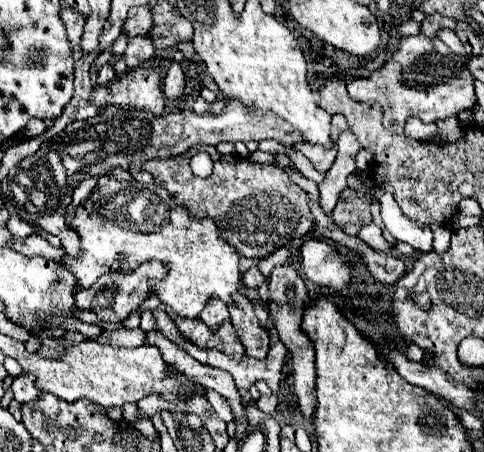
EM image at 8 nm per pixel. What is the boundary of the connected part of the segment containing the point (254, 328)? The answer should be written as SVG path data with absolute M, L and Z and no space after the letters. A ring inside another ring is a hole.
M233 304L229 308L231 308L231 318L235 318L235 326L237 326L241 344L245 346L247 356L263 360L267 356L267 350L269 350L267 330L261 326L257 316L253 320L251 310L243 310L243 308L239 308L239 304Z

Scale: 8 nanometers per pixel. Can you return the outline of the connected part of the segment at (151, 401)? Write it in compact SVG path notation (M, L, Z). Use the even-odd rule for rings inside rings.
M147 396L147 398L143 398L143 400L139 400L137 402L139 404L139 408L147 414L147 416L151 416L151 414L155 414L155 412L161 412L161 410L175 410L175 406L177 404L167 404L161 396Z

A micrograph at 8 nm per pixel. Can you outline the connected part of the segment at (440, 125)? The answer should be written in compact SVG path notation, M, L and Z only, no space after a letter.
M449 116L445 120L437 120L437 130L439 130L439 138L453 142L453 140L461 140L463 134L463 124L457 120L457 116Z

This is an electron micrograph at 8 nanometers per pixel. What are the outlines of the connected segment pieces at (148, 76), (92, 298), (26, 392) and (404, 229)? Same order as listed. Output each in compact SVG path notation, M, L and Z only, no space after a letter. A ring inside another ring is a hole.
M139 66L127 70L117 80L111 80L105 86L97 86L89 96L89 102L101 110L116 107L161 116L165 110L165 98L161 90L163 76L165 72L161 66Z
M157 260L149 262L149 264L141 264L141 268L131 272L129 276L119 276L117 272L109 272L109 274L101 276L97 280L97 284L93 284L93 288L77 292L75 306L79 310L95 312L97 318L103 322L123 322L127 318L127 314L131 314L135 308L139 308L139 304L149 296L149 280L161 280L163 274L165 274L165 268L163 268L163 264L157 264Z
M21 374L19 378L13 380L11 390L13 390L13 398L15 398L19 404L33 402L33 400L39 396L39 392L37 392L37 388L35 388L35 384L33 384L33 376L23 376L23 374Z
M377 188L377 200L381 202L381 216L383 216L387 230L399 242L407 242L419 252L433 250L433 234L431 234L429 226L419 226L417 222L405 218L403 212L399 210L397 202L393 200L393 196L389 196L389 192L385 192L381 188Z

